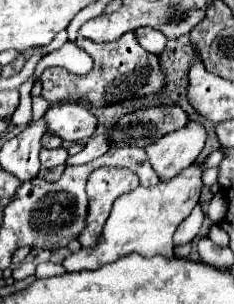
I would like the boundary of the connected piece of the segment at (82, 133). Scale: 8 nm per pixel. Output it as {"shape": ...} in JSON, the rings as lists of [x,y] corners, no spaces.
{"shape":[[[69,102],[69,104],[57,104],[51,106],[45,116],[47,132],[53,136],[59,136],[63,142],[87,142],[95,128],[97,118],[81,104]]]}

